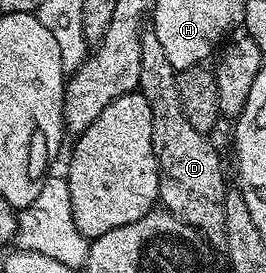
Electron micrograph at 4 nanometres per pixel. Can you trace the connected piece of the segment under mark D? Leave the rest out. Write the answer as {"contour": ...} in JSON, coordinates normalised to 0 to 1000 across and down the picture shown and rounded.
{"contour":[[[541,106],[530,132],[530,278],[519,341],[560,366],[560,399],[575,410],[575,557],[598,590],[598,740],[609,766],[632,769],[729,842],[744,842],[767,875],[820,875],[846,835],[846,718],[861,670],[838,656],[838,608],[823,597],[823,564],[782,495],[741,484],[680,396],[680,352],[665,344],[665,264],[635,216],[620,209],[620,172],[590,147],[579,106]]]}

